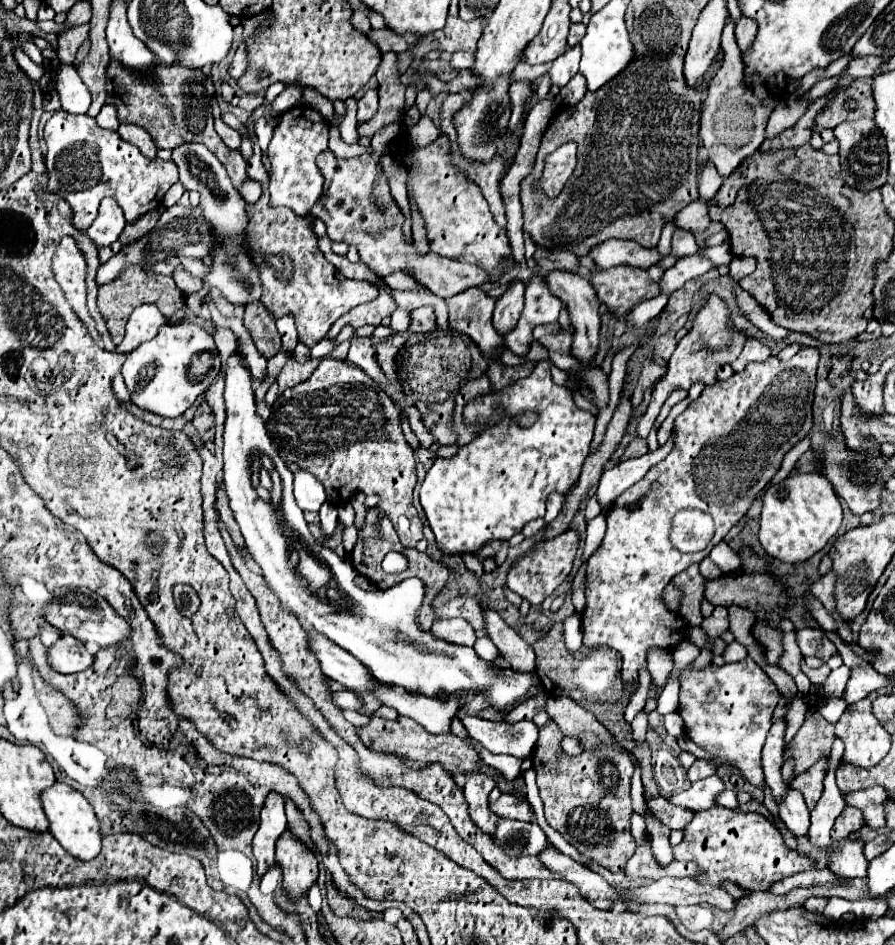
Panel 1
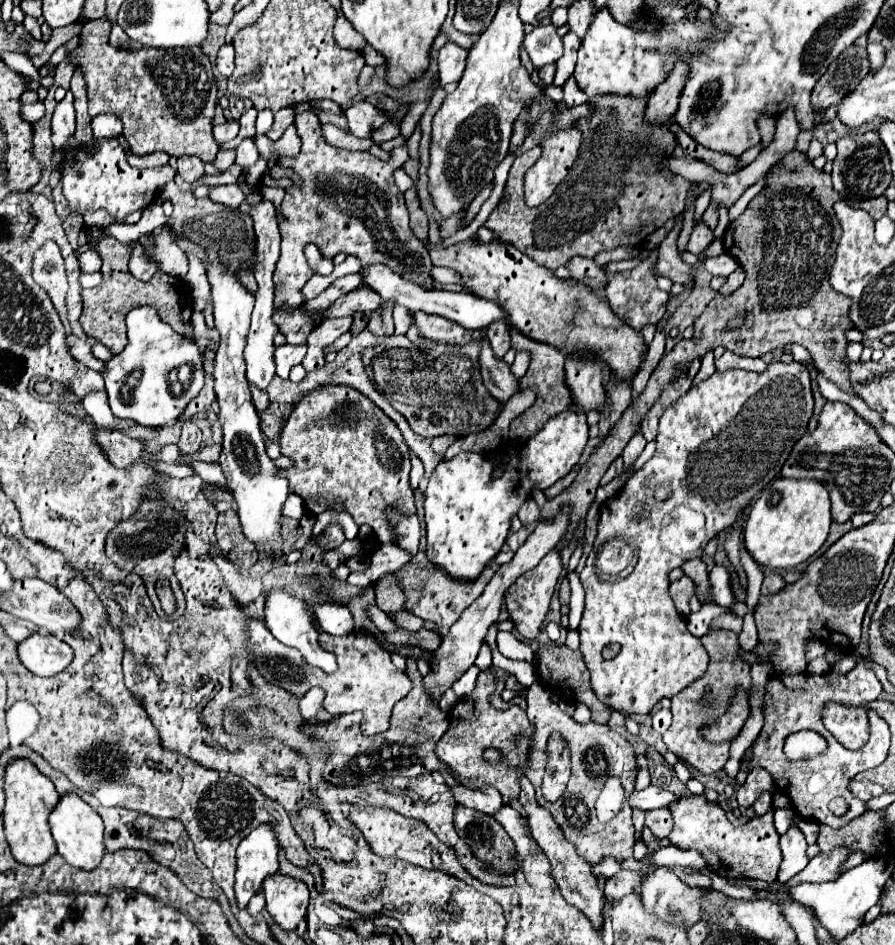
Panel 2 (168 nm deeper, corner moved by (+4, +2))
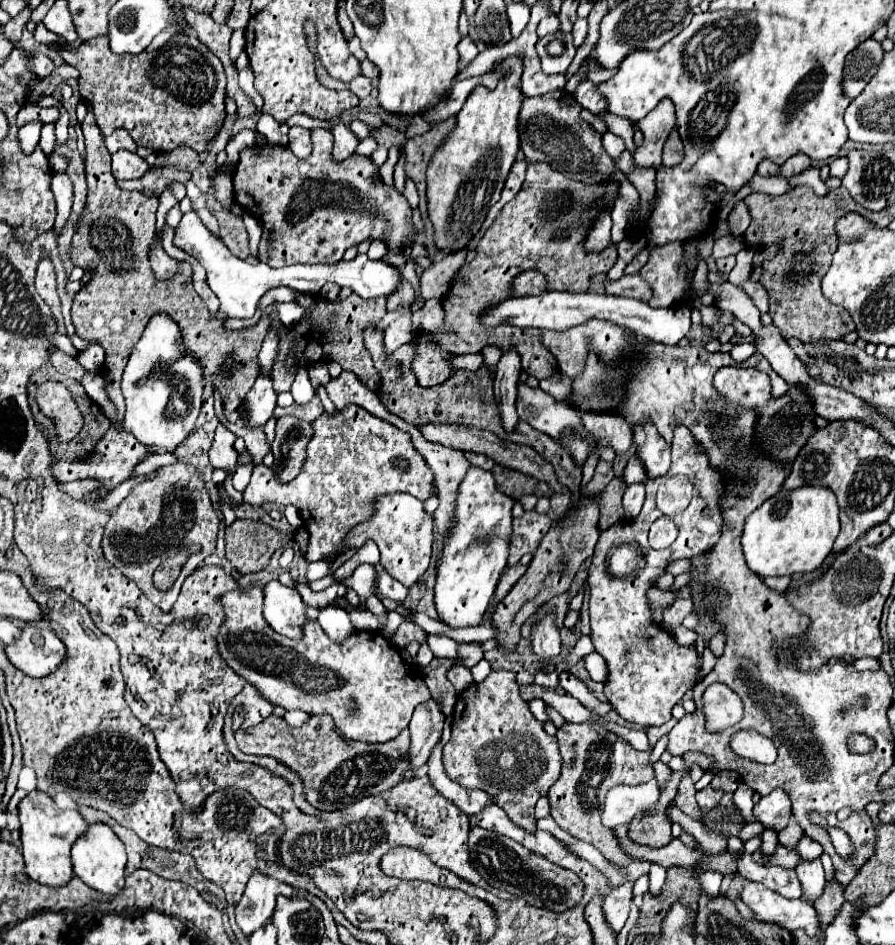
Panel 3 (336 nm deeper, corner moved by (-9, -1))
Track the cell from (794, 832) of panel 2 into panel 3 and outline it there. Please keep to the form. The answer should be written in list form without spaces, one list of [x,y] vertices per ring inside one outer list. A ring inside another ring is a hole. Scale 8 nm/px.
[[[815,860],[813,864],[805,864],[801,862],[797,868],[797,876],[801,882],[801,900],[813,904],[825,890],[825,874],[823,874],[823,866],[819,860]]]

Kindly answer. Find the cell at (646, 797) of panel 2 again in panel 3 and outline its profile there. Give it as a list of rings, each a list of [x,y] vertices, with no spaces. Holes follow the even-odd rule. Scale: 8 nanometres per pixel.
[[[649,780],[641,786],[613,786],[603,804],[601,822],[607,828],[627,824],[641,810],[651,808],[659,798],[659,788],[655,780]]]

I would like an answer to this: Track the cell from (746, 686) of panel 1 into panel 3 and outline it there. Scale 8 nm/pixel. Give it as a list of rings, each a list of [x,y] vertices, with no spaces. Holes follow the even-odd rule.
[[[763,832],[761,836],[761,846],[759,846],[763,858],[769,858],[777,850],[777,834],[775,832]]]

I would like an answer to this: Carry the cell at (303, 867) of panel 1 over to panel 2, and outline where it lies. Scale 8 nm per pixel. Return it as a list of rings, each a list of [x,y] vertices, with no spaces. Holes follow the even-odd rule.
[[[274,873],[264,881],[266,909],[284,929],[296,929],[306,917],[308,885],[284,873]]]

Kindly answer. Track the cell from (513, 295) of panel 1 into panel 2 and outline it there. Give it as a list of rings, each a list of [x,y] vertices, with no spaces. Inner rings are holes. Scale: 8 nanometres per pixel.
[[[494,321],[486,329],[486,337],[490,339],[490,345],[496,353],[496,357],[504,357],[510,349],[510,323],[508,321]]]

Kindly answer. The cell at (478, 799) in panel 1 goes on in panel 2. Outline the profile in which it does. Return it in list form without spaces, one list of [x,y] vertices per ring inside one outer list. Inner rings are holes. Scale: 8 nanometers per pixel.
[[[458,805],[454,825],[460,837],[464,837],[470,849],[476,853],[476,857],[480,857],[480,861],[486,863],[488,869],[500,873],[512,873],[520,869],[512,853],[512,839],[494,817]]]

